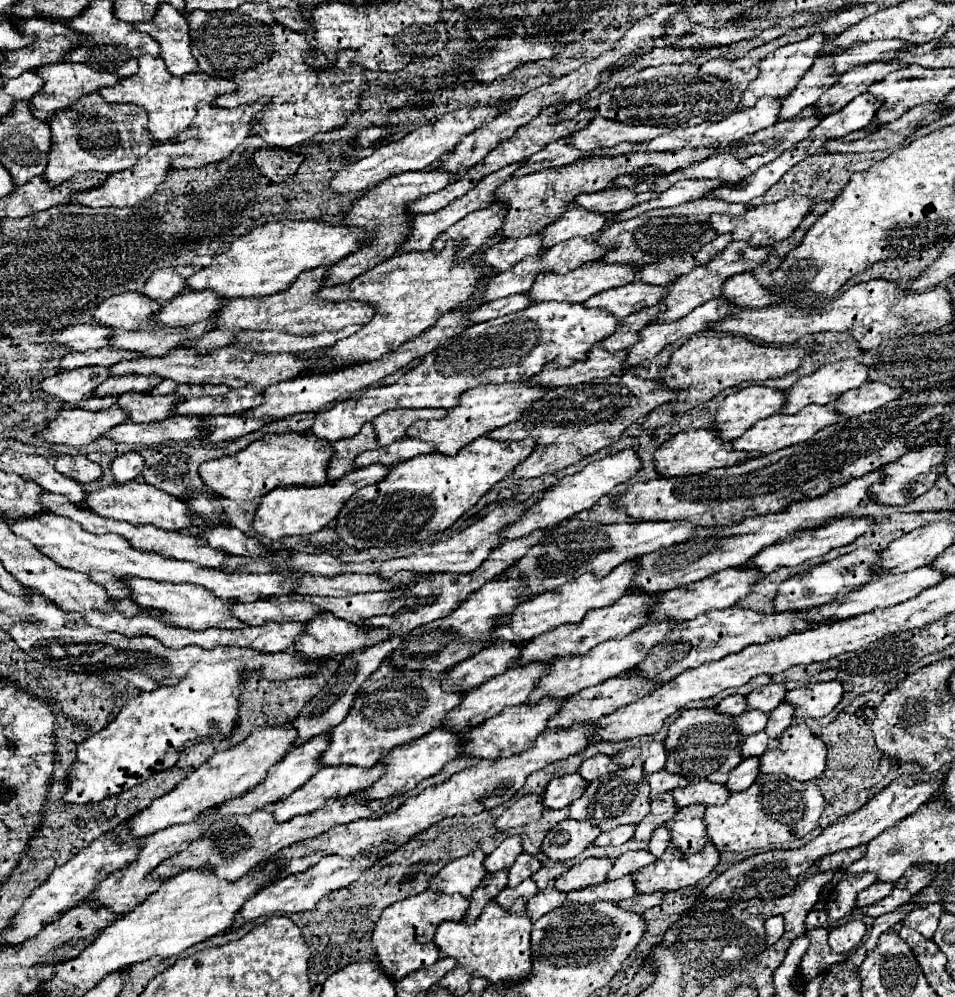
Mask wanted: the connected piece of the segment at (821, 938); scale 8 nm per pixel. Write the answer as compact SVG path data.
M818 927L818 929L808 931L808 937L810 937L810 945L808 945L808 951L804 953L802 969L800 969L806 979L816 977L816 975L822 973L822 969L826 969L828 965L842 963L842 961L846 959L846 955L834 953L834 951L828 947L828 931L826 931L824 927Z

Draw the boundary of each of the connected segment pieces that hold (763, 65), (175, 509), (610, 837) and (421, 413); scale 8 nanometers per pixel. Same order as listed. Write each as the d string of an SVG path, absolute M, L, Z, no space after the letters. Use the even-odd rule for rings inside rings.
M814 33L814 35L810 35L808 39L804 39L804 41L798 41L798 43L790 43L790 45L784 45L784 47L780 47L780 49L776 49L774 53L770 53L766 59L762 59L760 63L758 63L758 67L760 67L760 75L748 85L748 89L744 91L744 95L742 95L742 101L740 101L740 105L742 107L750 107L752 103L756 103L756 99L760 99L760 97L786 97L794 87L796 87L796 83L804 77L804 73L812 67L812 63L814 63L814 59L820 55L820 51L822 51L822 45L826 43L830 39L830 35L826 35L826 33Z
M128 481L122 485L110 485L104 489L98 489L94 493L88 493L86 497L86 505L102 515L102 517L110 517L110 519L120 519L120 521L128 521L132 525L154 525L158 529L164 531L182 531L186 527L192 525L190 521L190 513L188 507L182 499L168 495L148 483L136 483L136 481Z
M620 825L620 827L612 829L612 831L600 833L600 835L596 837L594 845L598 845L598 847L622 845L622 843L626 843L626 841L630 841L630 839L634 837L634 829L636 829L636 825Z
M396 409L386 411L380 419L374 419L376 435L380 445L390 445L406 437L406 429L418 419L442 419L446 417L446 409Z

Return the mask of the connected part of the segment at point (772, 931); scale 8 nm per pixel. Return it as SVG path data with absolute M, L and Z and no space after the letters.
M780 915L768 919L768 923L766 923L766 943L774 945L782 937L782 933L784 933L784 919L780 919Z

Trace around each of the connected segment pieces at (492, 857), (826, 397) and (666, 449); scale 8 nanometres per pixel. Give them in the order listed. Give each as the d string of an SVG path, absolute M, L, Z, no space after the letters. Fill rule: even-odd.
M512 835L506 837L486 859L484 859L484 867L488 873L496 873L500 869L510 869L512 863L516 861L516 857L522 853L522 837L520 835Z
M844 359L836 363L826 363L812 375L800 377L790 391L786 391L786 403L782 407L784 415L798 413L806 405L828 405L836 401L844 391L856 389L868 381L868 367L856 363L854 359Z
M688 429L672 439L664 441L654 453L654 467L660 477L680 477L680 475L700 475L714 467L726 467L732 463L746 461L748 455L732 449L730 441L720 441L712 429Z

